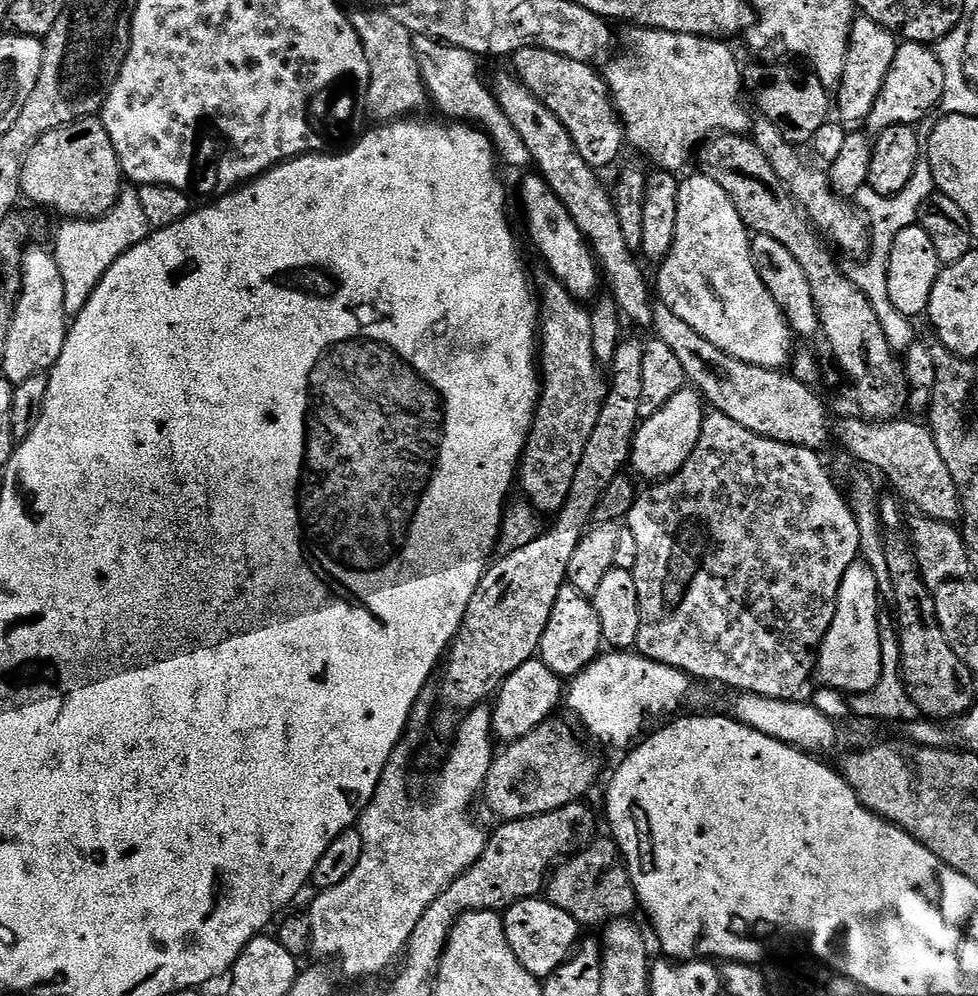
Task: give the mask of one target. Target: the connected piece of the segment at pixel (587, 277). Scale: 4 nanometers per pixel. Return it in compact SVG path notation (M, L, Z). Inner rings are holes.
M531 174L520 184L520 200L524 203L524 216L528 219L528 232L536 243L542 259L548 263L547 271L575 300L588 302L597 295L596 287L602 284L602 273L588 241L574 226L574 220L562 202L538 174ZM593 295L593 296L592 296ZM592 296L592 297L591 297Z

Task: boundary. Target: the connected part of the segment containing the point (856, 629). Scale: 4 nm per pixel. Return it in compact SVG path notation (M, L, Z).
M857 558L842 574L842 586L838 590L838 602L834 610L834 622L822 638L816 654L815 679L823 687L833 688L845 694L869 692L878 686L882 678L882 642L880 641L880 580L876 572Z

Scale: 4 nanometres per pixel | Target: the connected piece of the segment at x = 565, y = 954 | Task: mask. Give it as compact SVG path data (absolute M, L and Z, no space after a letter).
M546 898L514 902L503 909L502 919L506 942L510 942L514 958L518 958L525 970L537 978L547 978L569 959L582 936L582 925L570 918L566 910L558 910L558 906L554 906Z

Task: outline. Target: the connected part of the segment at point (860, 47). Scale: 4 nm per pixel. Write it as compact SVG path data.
M860 14L853 19L848 57L844 60L844 73L834 96L835 107L838 112L840 108L842 119L867 121L870 110L874 110L874 102L878 102L882 82L886 82L886 74L890 74L890 66L894 62L897 47L897 37L887 32L882 25L871 20L869 16Z

